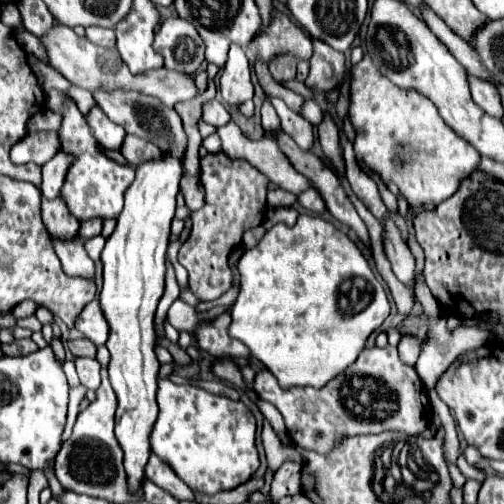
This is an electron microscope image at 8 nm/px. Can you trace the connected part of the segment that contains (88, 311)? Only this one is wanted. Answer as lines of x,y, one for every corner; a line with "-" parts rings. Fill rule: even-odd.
98,299
90,301
74,321
74,329
78,329
84,337
88,337
94,345
106,343
106,319
98,305

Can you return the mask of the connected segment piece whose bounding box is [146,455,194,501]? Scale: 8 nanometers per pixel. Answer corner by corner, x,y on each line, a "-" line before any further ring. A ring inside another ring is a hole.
150,455
148,463
146,463
146,477
150,481
154,481
158,487
170,491
174,497
178,497
180,501
184,499
194,499
190,487
174,473
174,469
170,469
170,465
166,461
162,461
158,455

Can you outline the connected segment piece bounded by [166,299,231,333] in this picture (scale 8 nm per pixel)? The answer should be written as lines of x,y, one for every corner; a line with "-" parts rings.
178,299
178,301
170,307
166,321
168,321
174,329
178,329
178,331
188,331
188,333
192,333
200,321
214,319
216,315
228,311
230,307
231,306
216,307
216,309
208,311
208,313
198,313
194,307
190,307
190,305
186,305
182,299

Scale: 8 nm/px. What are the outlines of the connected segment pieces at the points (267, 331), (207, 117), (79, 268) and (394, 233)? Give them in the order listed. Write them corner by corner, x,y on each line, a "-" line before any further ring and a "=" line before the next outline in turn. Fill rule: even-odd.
300,215
294,227
286,223
278,223
264,233
264,237
248,249
240,263
240,295
232,305
232,323
228,327
228,335
240,339
254,359
258,359
280,383
282,389
290,387
314,387
322,389
336,375
346,371
356,355
364,349
366,339
372,331
376,331
390,313
390,303
386,299
384,287
376,281
368,261
360,253
360,249
350,241
350,237
338,231
332,223
322,217
-
362,277
372,285
372,301
358,315
338,315
338,289
342,281
=
210,101
204,105
204,121
214,125
214,127
220,127
220,125
226,125
230,121
230,113
224,109
224,105
220,101
=
76,239
74,243
54,243
54,249
62,261
66,275
94,281
94,273
96,273
94,261
88,257
82,239
=
384,219
384,227
386,231
390,231
390,235
386,235
386,255
392,263
394,275
408,287
414,287
414,273
416,273
416,259
412,255
412,251
408,249
408,245
402,241
400,231
396,229
396,225
390,219

